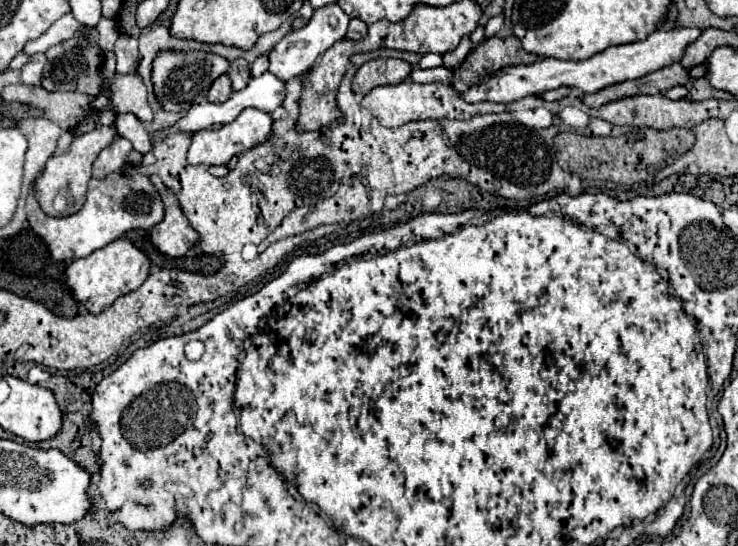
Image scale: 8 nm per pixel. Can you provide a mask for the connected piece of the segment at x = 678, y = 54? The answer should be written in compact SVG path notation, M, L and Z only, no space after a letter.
M658 28L654 34L650 34L642 42L612 46L600 54L594 54L592 58L584 62L568 62L568 60L554 60L554 58L542 58L528 66L508 66L504 70L498 70L496 74L488 76L486 82L472 86L462 98L466 102L514 102L530 94L542 94L546 90L554 90L560 86L578 88L584 94L592 94L602 90L604 86L612 86L624 80L642 78L644 74L656 72L664 66L670 66L674 62L680 62L684 56L684 50L696 42L696 38L702 34L700 28Z

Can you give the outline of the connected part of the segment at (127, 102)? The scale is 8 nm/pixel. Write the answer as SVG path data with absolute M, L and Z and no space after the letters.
M136 70L114 72L112 80L114 92L114 110L116 112L134 112L142 122L152 122L154 114L148 104L148 92L142 82L142 76Z

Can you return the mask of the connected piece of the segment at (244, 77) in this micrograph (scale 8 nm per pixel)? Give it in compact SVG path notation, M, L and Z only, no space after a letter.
M238 58L236 62L230 64L230 68L228 68L226 74L232 80L232 88L234 90L242 90L248 84L248 80L250 80L250 64L246 60Z

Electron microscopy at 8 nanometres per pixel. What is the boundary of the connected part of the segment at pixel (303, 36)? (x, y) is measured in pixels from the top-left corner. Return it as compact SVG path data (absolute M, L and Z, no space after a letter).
M328 4L328 6L322 6L322 8L316 8L314 10L314 16L310 18L310 22L300 28L300 30L294 30L290 34L286 34L268 54L268 60L270 60L270 72L276 74L282 82L286 82L288 78L296 78L296 76L302 76L304 72L308 72L314 62L318 60L318 56L322 56L336 40L344 38L346 36L346 30L348 30L348 14L338 6L338 4Z

